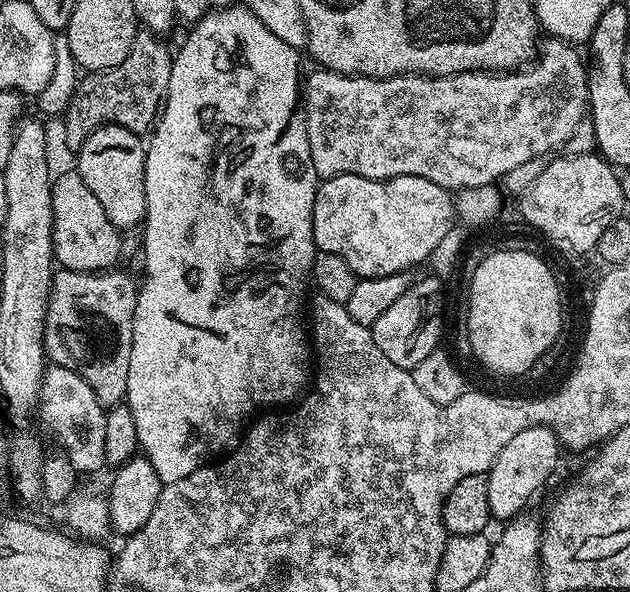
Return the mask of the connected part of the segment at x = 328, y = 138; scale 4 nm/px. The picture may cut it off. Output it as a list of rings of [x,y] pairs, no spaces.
[[[545,36],[542,44],[538,49],[538,56],[531,62],[530,67],[521,67],[515,71],[505,71],[503,73],[455,73],[454,75],[446,75],[445,77],[425,77],[423,75],[405,75],[402,77],[361,77],[351,73],[335,73],[329,69],[319,67],[313,68],[313,73],[307,74],[306,80],[302,85],[302,112],[304,122],[306,123],[306,135],[310,139],[310,159],[314,159],[314,171],[317,178],[337,177],[338,175],[358,175],[366,179],[374,179],[375,181],[389,181],[392,177],[405,177],[406,175],[414,175],[418,179],[430,179],[430,183],[438,183],[438,187],[449,191],[459,191],[469,189],[470,187],[482,187],[483,185],[496,185],[506,174],[514,170],[514,167],[521,166],[522,163],[529,162],[535,157],[547,158],[549,155],[555,154],[557,151],[563,150],[567,146],[569,139],[574,135],[577,128],[582,125],[588,110],[588,71],[586,68],[585,58],[580,57],[580,53],[575,44],[570,41],[563,41],[557,37]]]

